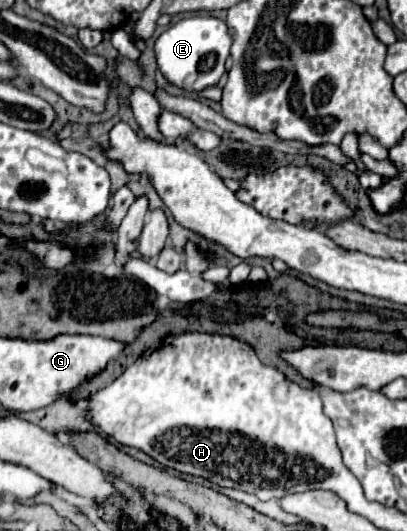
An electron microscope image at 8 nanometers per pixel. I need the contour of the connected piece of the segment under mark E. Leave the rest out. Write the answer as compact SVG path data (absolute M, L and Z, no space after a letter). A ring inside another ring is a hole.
M188 17L164 31L156 41L156 59L162 75L184 91L200 91L216 85L224 73L224 61L230 53L230 33L224 21L216 17Z

